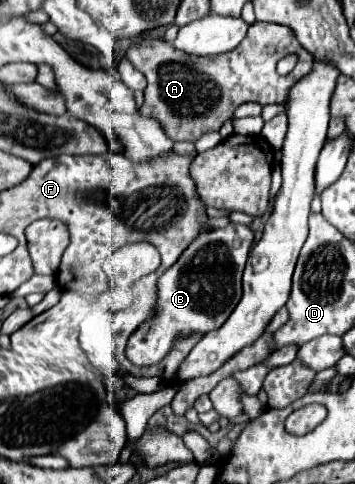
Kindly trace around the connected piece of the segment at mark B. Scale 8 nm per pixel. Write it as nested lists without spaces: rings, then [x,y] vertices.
[[[229,223],[223,229],[199,233],[181,257],[157,279],[155,315],[129,337],[125,355],[137,367],[161,363],[175,341],[193,333],[209,333],[227,321],[241,299],[241,275],[255,233],[249,225]]]

